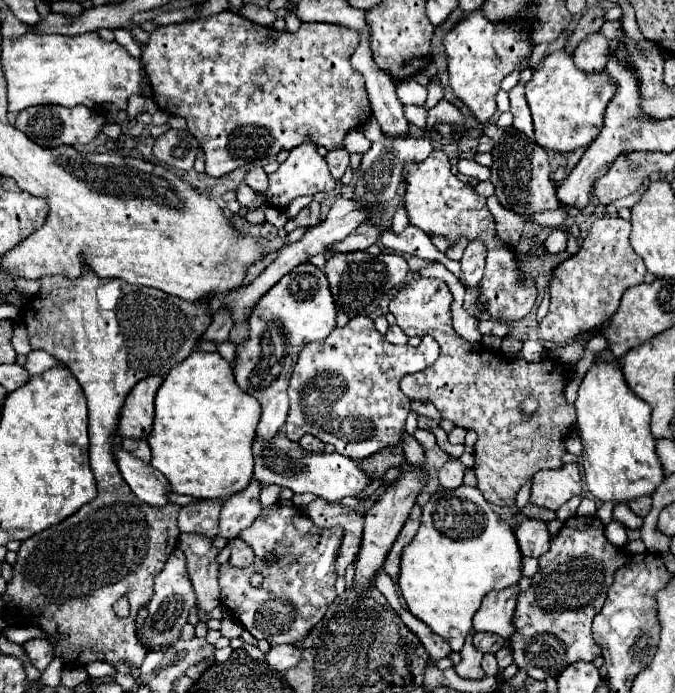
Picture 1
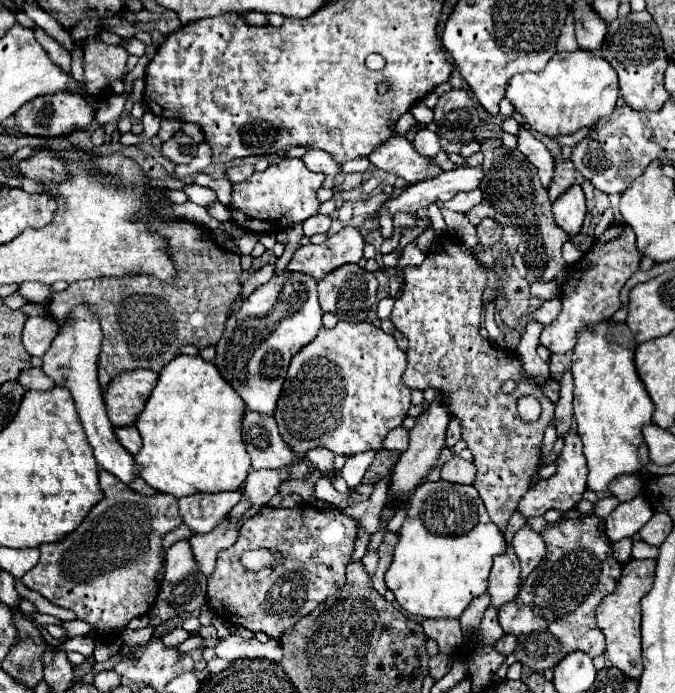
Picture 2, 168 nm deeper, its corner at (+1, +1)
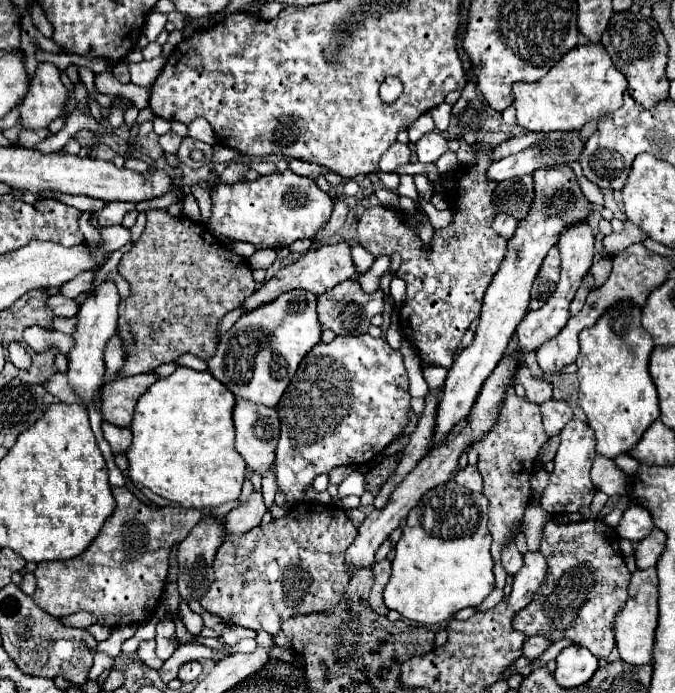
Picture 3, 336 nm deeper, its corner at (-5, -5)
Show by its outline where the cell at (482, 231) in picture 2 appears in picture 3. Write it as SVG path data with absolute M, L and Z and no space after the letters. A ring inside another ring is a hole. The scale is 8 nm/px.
M499 213L499 215L495 217L495 221L493 221L493 229L495 229L497 233L501 233L503 237L511 239L513 233L515 233L515 229L517 229L517 223L519 223L519 221L517 221L513 215Z

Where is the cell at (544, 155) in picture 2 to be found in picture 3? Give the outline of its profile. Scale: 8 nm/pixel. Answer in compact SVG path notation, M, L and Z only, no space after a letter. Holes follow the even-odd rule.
M569 165L537 169L533 173L533 181L535 181L533 185L535 197L533 197L531 211L527 213L523 221L519 221L515 235L509 239L505 259L483 297L483 307L481 307L479 327L475 329L475 339L465 351L461 351L455 357L455 363L449 369L443 395L441 395L441 403L439 403L439 413L437 413L435 445L439 445L449 435L455 423L467 417L485 379L491 375L491 371L497 367L497 363L505 355L509 339L513 337L519 321L529 311L529 291L539 273L539 267L543 265L547 251L557 245L563 227L573 227L575 223L583 223L589 217L591 203L583 195L579 181Z

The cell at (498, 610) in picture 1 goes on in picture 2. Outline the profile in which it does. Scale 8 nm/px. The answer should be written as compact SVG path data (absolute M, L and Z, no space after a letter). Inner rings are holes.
M509 545L505 555L499 555L493 559L493 567L489 575L489 589L487 589L491 597L491 605L499 609L501 605L515 601L517 593L521 591L521 585L523 585L521 565Z

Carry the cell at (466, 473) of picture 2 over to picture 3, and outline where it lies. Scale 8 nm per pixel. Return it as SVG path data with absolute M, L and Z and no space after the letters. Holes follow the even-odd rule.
M467 465L465 469L457 471L455 481L459 485L467 487L469 491L481 491L481 487L483 487L483 479L481 479L481 475L479 475L479 471L477 471L475 465Z

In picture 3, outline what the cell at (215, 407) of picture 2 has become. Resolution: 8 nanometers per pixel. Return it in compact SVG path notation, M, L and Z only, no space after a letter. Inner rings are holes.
M177 367L169 377L157 379L157 383L151 385L149 391L137 401L131 423L133 441L131 449L125 451L129 461L129 477L135 487L159 507L179 505L187 509L211 509L227 501L235 501L241 495L247 465L233 447L233 403L235 395L231 395L231 391L227 391L227 387L223 387L223 383L213 379L207 371L199 373L189 367Z

